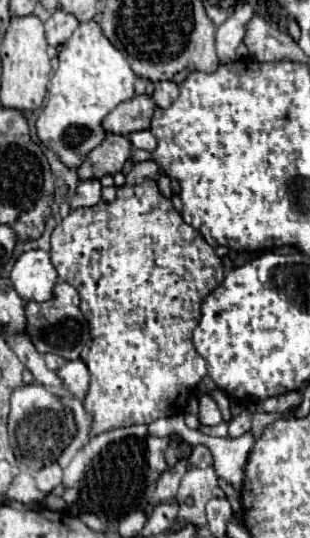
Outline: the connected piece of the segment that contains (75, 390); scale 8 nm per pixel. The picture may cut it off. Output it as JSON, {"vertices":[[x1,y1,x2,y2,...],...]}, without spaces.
{"vertices":[[81,359,75,361,67,361,57,375,63,379,65,389,69,389,75,397,85,397,87,389,89,389,89,369]]}

